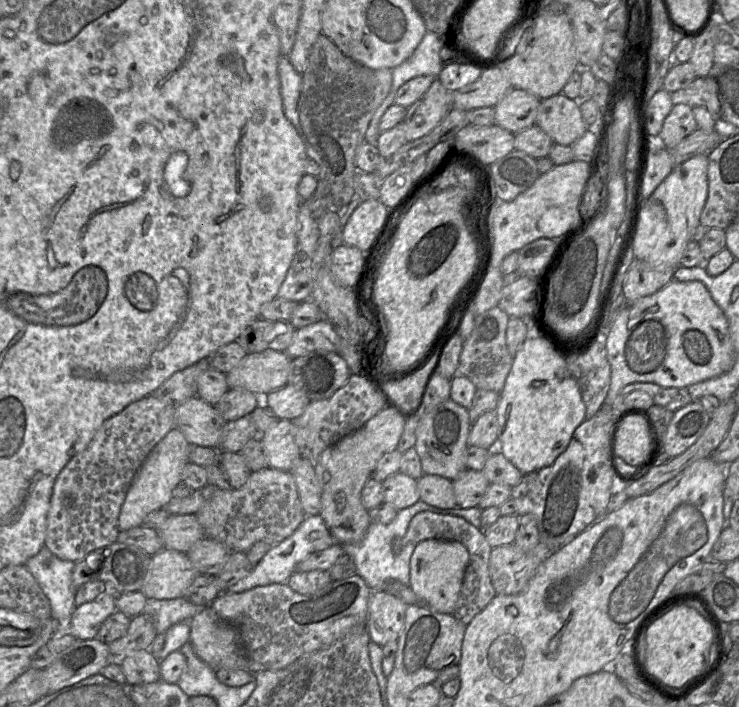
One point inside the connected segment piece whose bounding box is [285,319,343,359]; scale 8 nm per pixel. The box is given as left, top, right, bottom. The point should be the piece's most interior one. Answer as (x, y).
(320, 335)

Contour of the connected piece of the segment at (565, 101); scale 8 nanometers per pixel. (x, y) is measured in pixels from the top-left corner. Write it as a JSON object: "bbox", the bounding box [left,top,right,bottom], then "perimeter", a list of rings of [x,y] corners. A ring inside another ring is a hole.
{"bbox":[535,93,588,145],"perimeter":[[[563,93],[541,99],[535,125],[541,128],[553,143],[561,145],[573,145],[588,129],[582,118],[578,100],[570,99]]]}

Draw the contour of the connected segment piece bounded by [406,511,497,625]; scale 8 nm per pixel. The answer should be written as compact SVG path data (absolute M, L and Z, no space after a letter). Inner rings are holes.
M423 511L411 519L406 536L409 541L416 544L427 539L456 540L468 549L469 564L466 568L459 598L453 612L455 618L468 625L497 595L489 569L490 555L493 548L487 542L483 529L476 528L459 516Z

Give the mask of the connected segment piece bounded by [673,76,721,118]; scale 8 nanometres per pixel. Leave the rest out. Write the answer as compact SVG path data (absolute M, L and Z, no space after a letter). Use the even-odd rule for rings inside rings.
M709 76L697 77L686 88L674 93L676 102L688 104L691 107L705 107L715 118L720 118L721 103L718 97L717 84Z

